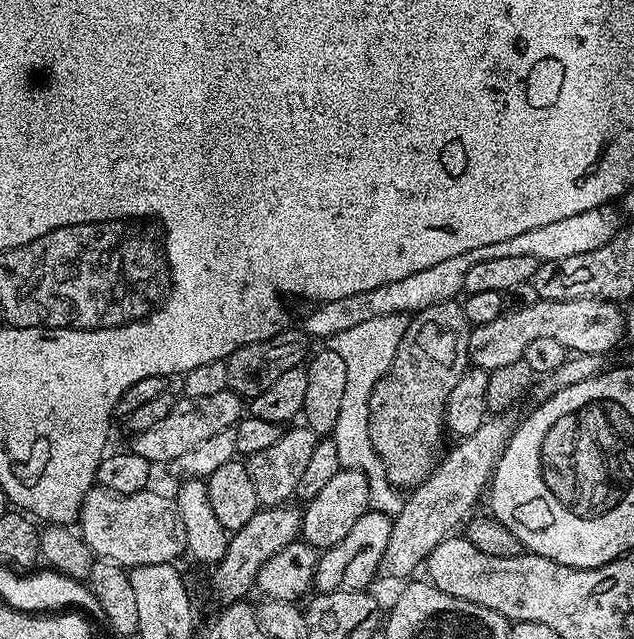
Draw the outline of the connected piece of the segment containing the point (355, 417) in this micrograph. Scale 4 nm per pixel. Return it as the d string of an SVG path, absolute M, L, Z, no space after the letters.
M392 313L382 317L372 317L348 331L339 331L339 335L328 338L327 345L335 351L335 355L343 358L347 366L347 387L343 391L343 403L339 407L339 420L335 422L331 434L339 455L339 463L343 469L359 469L367 479L369 492L369 508L372 512L382 513L394 518L405 506L405 497L398 486L387 479L385 465L381 456L375 451L369 434L369 400L373 394L375 383L395 359L395 351L399 351L399 343L409 326L409 317L404 313Z

